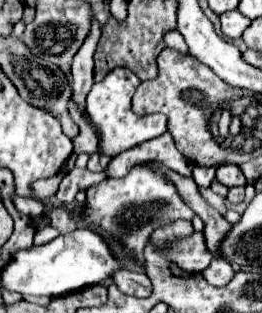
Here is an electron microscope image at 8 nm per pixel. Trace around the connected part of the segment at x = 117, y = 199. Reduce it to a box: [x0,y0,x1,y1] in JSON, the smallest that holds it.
[83,167,195,261]

